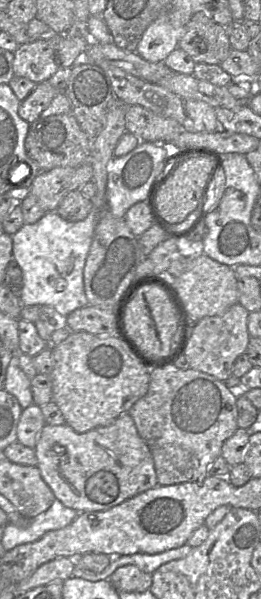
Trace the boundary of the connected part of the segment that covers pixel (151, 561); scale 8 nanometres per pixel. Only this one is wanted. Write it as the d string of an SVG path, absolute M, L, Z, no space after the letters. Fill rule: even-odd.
M187 544L156 554L127 554L111 558L110 564L101 573L95 573L92 578L83 578L90 582L98 582L100 580L108 580L109 576L118 568L125 565L134 565L143 572L152 574L161 565L173 560L186 557L193 548Z

